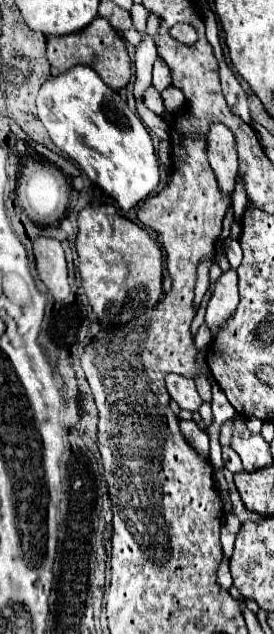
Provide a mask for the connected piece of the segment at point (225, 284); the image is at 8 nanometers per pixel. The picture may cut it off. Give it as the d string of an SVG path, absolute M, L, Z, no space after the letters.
M228 270L222 272L218 282L214 284L208 308L206 308L206 324L216 334L216 328L228 320L228 314L236 310L238 304L238 284L236 284L236 272Z

